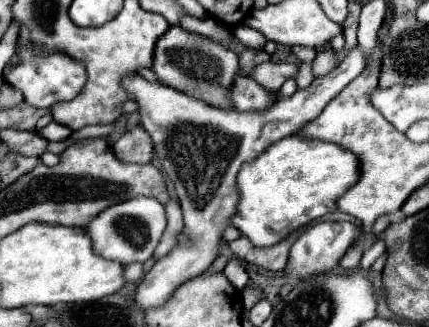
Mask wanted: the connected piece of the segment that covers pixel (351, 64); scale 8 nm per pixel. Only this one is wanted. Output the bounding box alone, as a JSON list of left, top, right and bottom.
[123,45,365,309]

